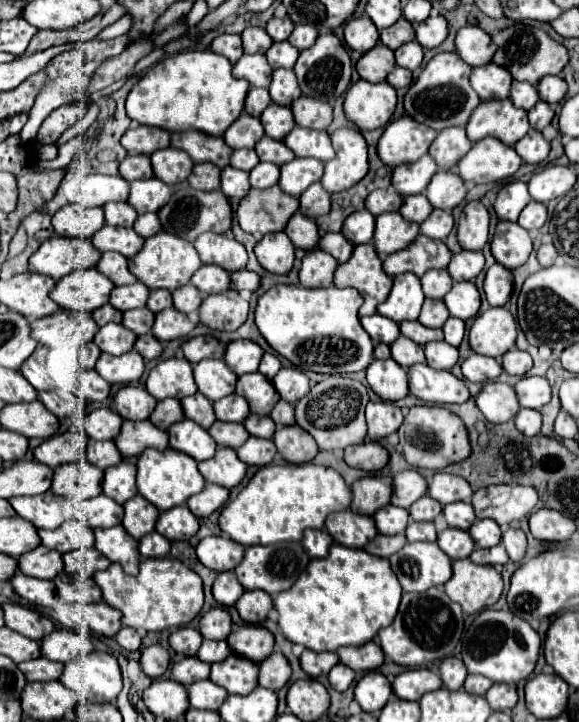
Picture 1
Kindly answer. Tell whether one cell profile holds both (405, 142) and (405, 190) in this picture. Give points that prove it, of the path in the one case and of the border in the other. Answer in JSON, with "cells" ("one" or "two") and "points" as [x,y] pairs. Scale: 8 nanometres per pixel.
{"cells":"two","points":[[392,170],[402,164],[411,164],[422,158],[422,156],[429,154]]}

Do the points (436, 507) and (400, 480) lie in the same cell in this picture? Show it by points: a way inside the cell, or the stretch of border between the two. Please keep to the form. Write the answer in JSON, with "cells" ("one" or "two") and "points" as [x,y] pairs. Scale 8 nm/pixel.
{"cells":"two","points":[[408,509],[416,500],[419,500],[427,493]]}

